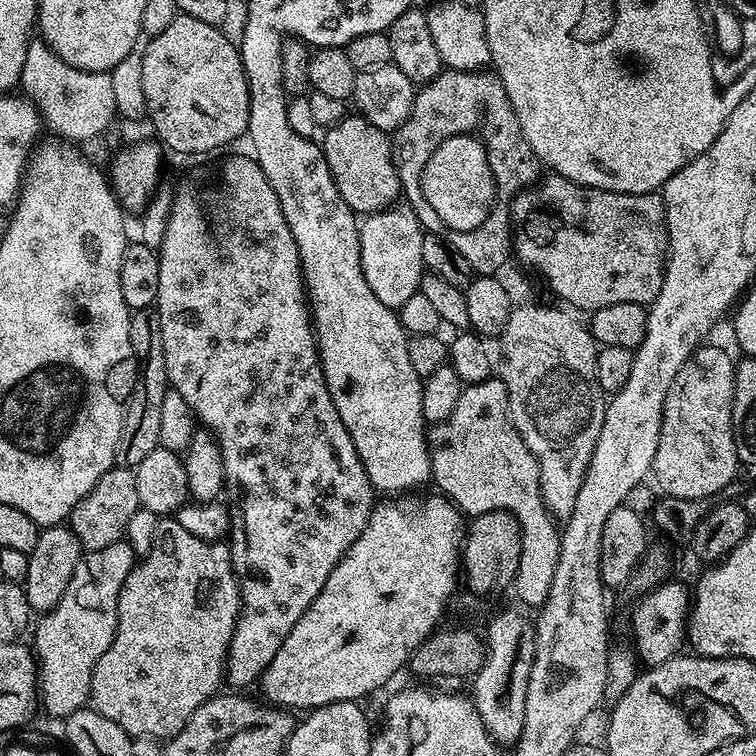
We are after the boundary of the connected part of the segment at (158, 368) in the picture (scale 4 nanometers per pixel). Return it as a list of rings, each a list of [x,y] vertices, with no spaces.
[[[155,307],[137,308],[130,322],[132,355],[140,359],[140,381],[132,392],[132,401],[126,404],[126,419],[120,441],[116,447],[116,464],[121,468],[135,469],[160,443],[162,426],[162,398],[170,391],[166,354],[162,350],[162,318]]]

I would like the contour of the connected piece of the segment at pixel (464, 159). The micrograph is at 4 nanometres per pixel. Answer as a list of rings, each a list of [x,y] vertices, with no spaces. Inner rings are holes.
[[[464,133],[442,142],[430,156],[420,178],[421,199],[445,229],[451,232],[473,232],[481,229],[497,199],[496,180],[489,166],[483,141]]]

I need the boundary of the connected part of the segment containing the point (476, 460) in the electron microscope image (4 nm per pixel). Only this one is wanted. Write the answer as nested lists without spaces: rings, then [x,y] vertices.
[[[489,378],[481,384],[461,387],[454,414],[440,424],[431,425],[428,453],[432,459],[434,484],[465,517],[475,518],[498,511],[516,517],[524,537],[514,593],[532,610],[539,609],[546,602],[550,584],[554,582],[560,532],[542,498],[538,462],[508,417],[508,391],[503,379]]]

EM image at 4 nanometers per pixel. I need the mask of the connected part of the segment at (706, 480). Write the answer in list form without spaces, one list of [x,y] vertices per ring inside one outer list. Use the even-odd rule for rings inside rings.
[[[701,346],[678,370],[666,394],[658,450],[651,475],[663,495],[699,502],[720,492],[736,476],[738,461],[732,433],[736,364],[720,348]]]

